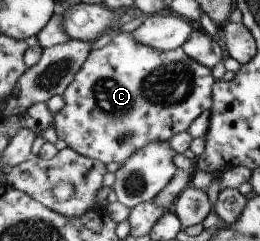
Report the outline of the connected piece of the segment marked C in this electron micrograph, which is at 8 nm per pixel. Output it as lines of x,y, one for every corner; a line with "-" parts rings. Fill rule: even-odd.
120,32
120,34
115,36
108,45
91,51
89,58
87,58
85,64
83,64
83,68
77,72
73,82
65,91
63,96
65,104
60,111
52,115
44,102
36,102
35,104
31,104
31,108
22,116
23,127
27,128
27,130
36,132
38,135
41,135
43,130
53,123
52,125
56,131
56,138
63,140
69,148
79,152
79,154
95,160
100,160
105,164
109,164
109,162
123,162
123,160
127,159
133,151
147,146
149,143
168,141
174,134
187,130
189,124
191,124
191,122
193,122
193,120
195,120
195,118
197,118
197,116
199,116
203,110
210,108
212,103
213,83
214,80
211,77
210,68
201,66
201,64
195,62
192,58
189,58
185,52
181,50
181,47
177,47
176,49
171,49
168,51
158,51
157,49
152,49
151,47
137,43
133,40
131,33

